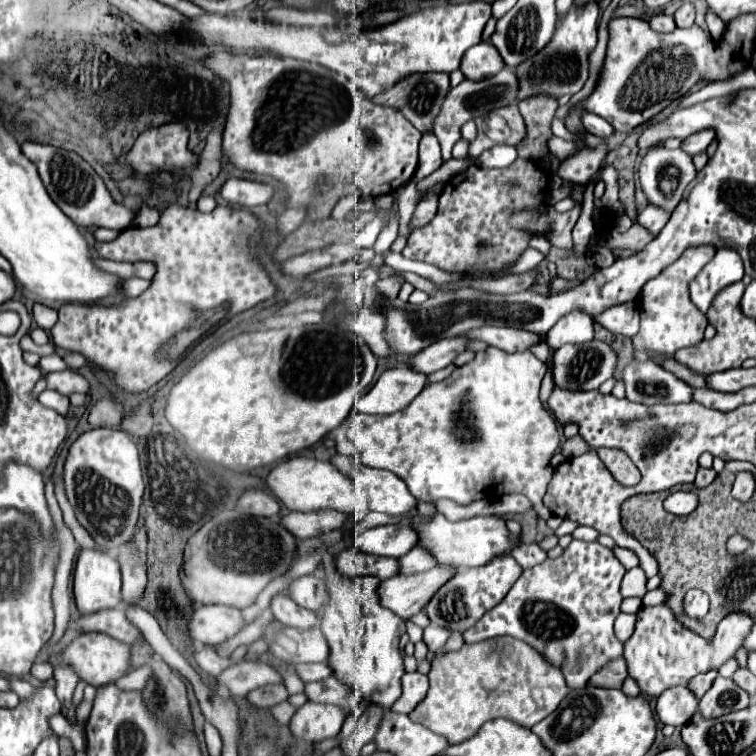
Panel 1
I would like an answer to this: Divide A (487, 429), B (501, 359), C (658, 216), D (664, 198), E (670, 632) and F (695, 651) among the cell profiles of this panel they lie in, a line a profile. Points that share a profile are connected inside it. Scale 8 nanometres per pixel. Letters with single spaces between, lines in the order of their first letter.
A B
C
D
E F

